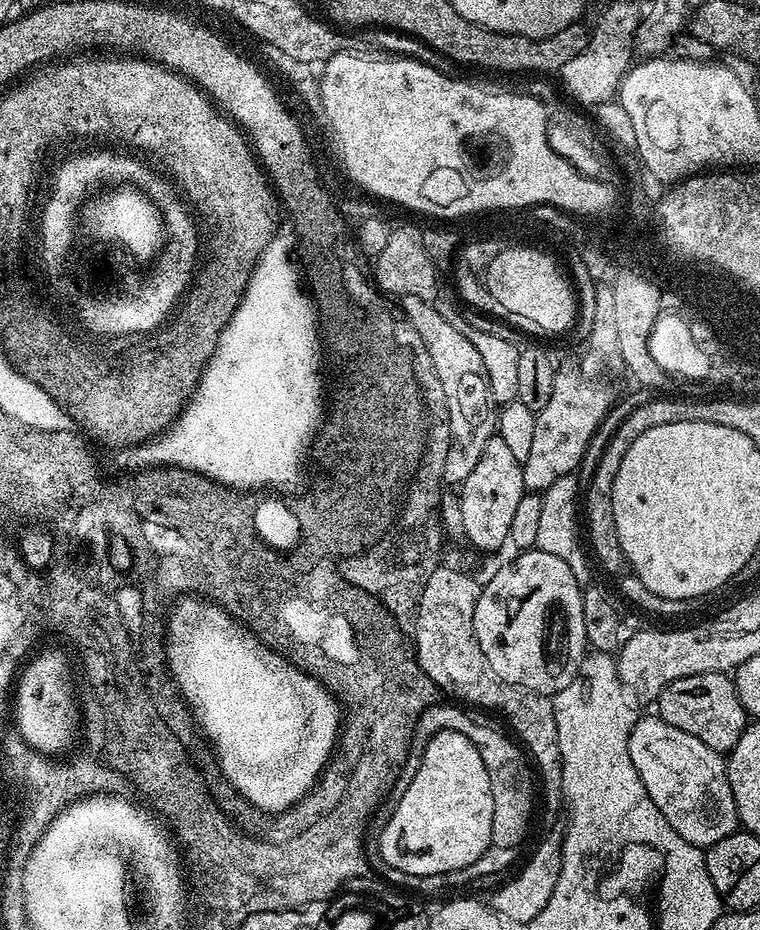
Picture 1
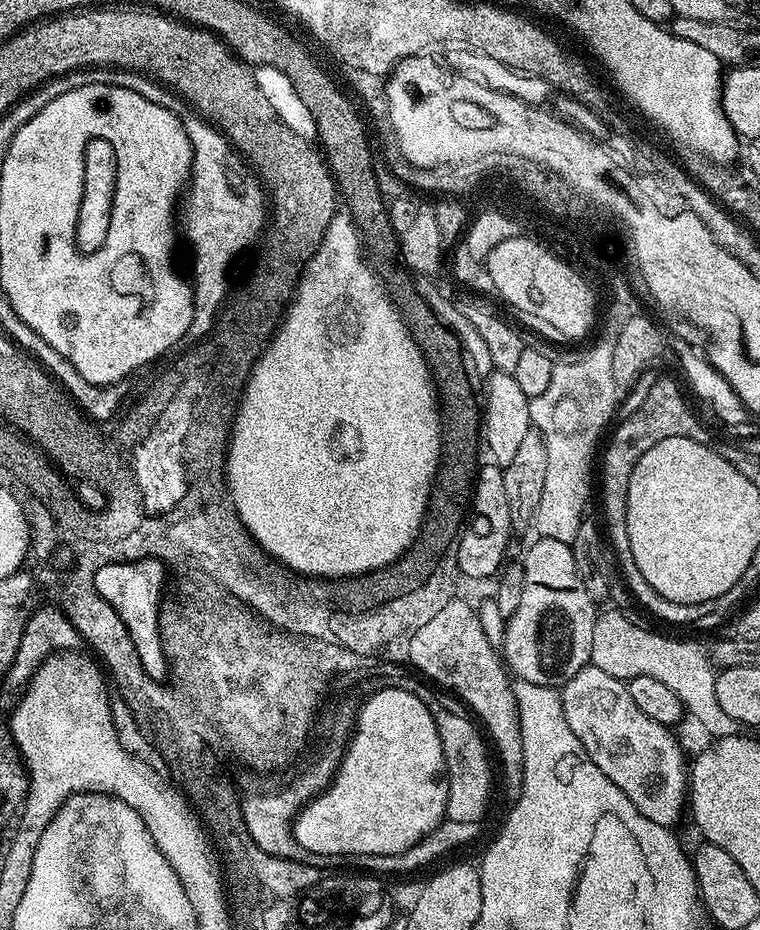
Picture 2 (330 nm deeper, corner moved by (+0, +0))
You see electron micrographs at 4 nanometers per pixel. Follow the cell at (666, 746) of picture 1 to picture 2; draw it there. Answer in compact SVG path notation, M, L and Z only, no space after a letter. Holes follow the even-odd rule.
M591 666L583 668L581 672L574 674L574 678L563 684L559 694L562 714L566 714L570 730L574 730L586 754L590 754L594 766L598 766L598 770L602 770L602 774L606 774L606 778L610 778L610 782L614 782L614 786L618 786L618 790L622 790L622 794L626 794L626 798L630 798L630 802L634 802L634 806L638 806L638 810L646 814L650 822L658 822L667 828L676 826L680 815L683 812L685 815L686 812L690 768L686 760L684 764L684 752L672 733L675 731L669 725L654 722L654 718L647 716L643 710L638 710L634 698L630 698L627 683L606 674L606 670Z

